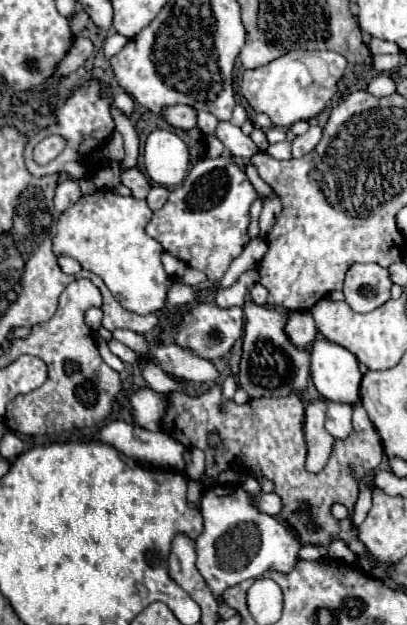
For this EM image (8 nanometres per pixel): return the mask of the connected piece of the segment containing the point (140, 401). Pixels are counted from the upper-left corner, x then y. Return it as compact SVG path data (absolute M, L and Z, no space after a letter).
M139 389L131 397L133 407L133 419L139 427L145 427L149 431L157 431L161 425L161 417L167 411L167 399L165 395L153 391L153 389Z

